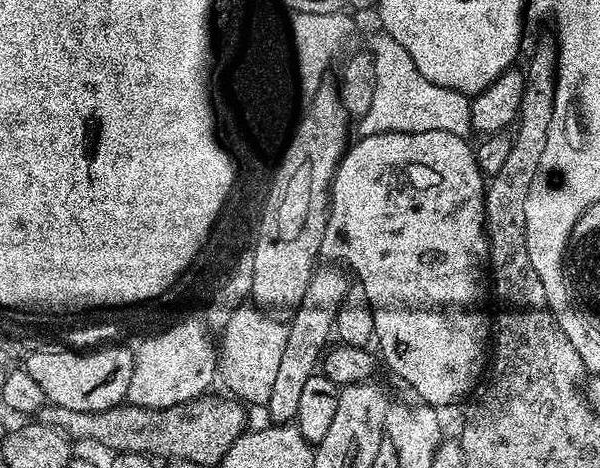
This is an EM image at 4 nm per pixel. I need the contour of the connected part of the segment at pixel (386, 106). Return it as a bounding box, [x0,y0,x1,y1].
[358,42,471,136]

